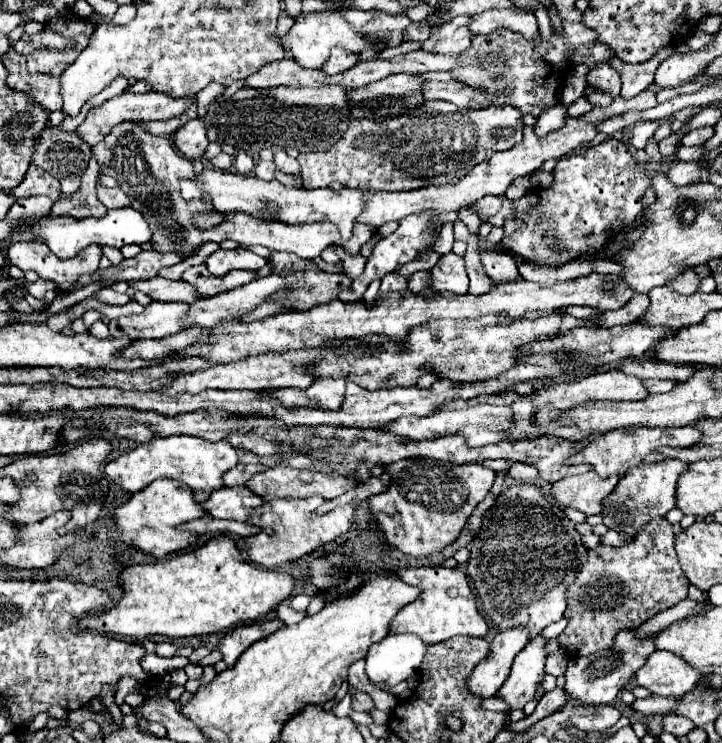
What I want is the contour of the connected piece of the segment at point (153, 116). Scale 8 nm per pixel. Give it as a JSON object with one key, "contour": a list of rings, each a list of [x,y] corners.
{"contour":[[[122,92],[118,96],[114,96],[112,100],[106,100],[102,106],[96,106],[88,112],[86,120],[78,126],[78,134],[90,144],[98,144],[104,140],[104,136],[114,128],[114,124],[122,122],[122,120],[172,120],[176,116],[182,116],[196,100],[194,98],[172,98],[166,96],[162,92],[146,92],[146,94],[132,94],[132,92]]]}

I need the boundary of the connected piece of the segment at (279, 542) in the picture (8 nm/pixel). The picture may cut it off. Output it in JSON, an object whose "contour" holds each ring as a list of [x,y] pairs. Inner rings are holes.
{"contour":[[[342,494],[328,502],[322,496],[308,496],[308,498],[280,498],[280,500],[270,500],[270,502],[262,504],[262,508],[258,508],[258,516],[254,516],[254,520],[248,520],[248,522],[252,522],[256,526],[268,526],[274,530],[274,534],[272,536],[256,534],[252,538],[246,538],[246,542],[250,546],[250,550],[248,550],[250,560],[254,560],[256,564],[260,564],[264,568],[274,568],[284,562],[292,562],[306,554],[312,554],[322,544],[332,542],[340,534],[346,534],[352,526],[354,508],[356,508],[354,504],[348,504],[350,500],[352,500],[352,494]],[[336,506],[342,506],[342,508],[336,508]],[[316,508],[318,508],[318,514],[314,512]]]}

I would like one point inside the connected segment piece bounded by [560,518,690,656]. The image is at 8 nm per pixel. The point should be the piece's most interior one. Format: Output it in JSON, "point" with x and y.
{"point":[617,588]}

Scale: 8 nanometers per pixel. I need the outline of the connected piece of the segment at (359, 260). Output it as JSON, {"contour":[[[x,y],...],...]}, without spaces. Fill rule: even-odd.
{"contour":[[[334,246],[336,248],[336,254],[342,258],[342,274],[348,276],[348,278],[358,278],[362,274],[362,268],[366,264],[366,260],[360,256],[360,254],[354,254],[354,256],[348,256],[340,246]]]}

